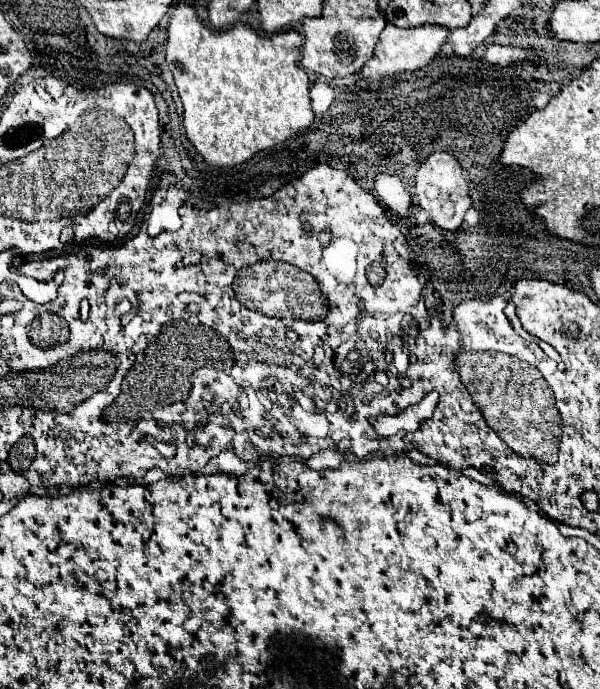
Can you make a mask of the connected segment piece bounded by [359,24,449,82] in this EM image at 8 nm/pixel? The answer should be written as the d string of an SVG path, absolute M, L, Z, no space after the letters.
M387 24L375 46L373 58L367 60L359 72L361 78L365 82L379 82L391 74L412 72L427 66L435 58L435 54L441 50L443 42L447 40L447 32L449 30L435 30L435 26L419 26L419 30L399 30L397 26Z

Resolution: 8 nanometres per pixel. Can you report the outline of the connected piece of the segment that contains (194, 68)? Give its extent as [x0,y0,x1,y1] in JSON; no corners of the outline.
[165,6,313,168]

